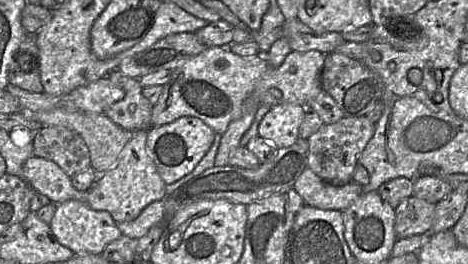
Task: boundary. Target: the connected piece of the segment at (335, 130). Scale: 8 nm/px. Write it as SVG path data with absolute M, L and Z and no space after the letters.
M366 116L344 117L333 124L324 124L308 138L307 167L324 181L343 186L353 180L358 157L373 137L376 125Z

